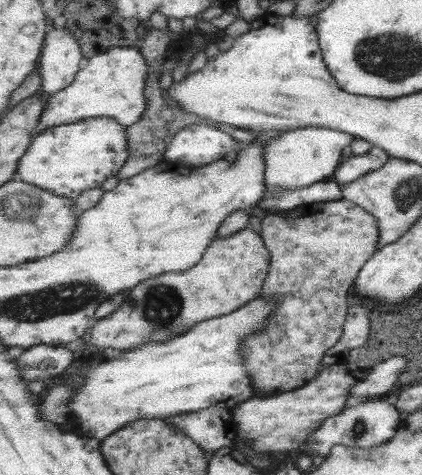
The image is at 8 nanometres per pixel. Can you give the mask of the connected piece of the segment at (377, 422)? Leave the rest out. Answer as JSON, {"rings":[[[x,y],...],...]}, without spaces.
{"rings":[[[380,400],[364,401],[354,406],[345,406],[336,415],[325,417],[307,437],[302,444],[302,449],[312,451],[314,455],[326,457],[334,445],[348,448],[374,448],[374,446],[380,446],[380,444],[384,444],[384,441],[391,439],[400,425],[401,414],[392,403],[384,403]]]}

